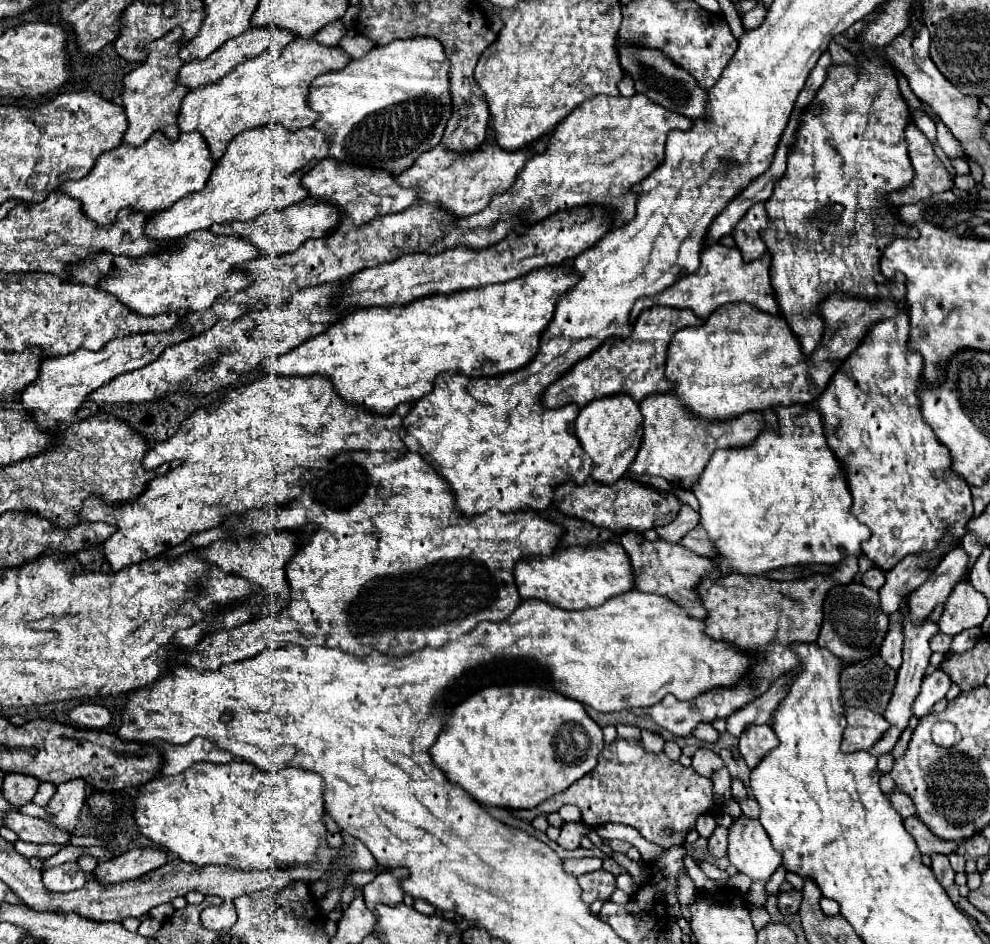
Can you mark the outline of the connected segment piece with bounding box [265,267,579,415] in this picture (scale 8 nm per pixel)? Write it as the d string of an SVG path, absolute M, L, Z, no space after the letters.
M543 267L501 285L429 295L429 299L417 299L417 303L409 303L409 307L369 307L369 311L353 311L353 315L339 319L325 333L309 337L293 351L277 359L265 359L265 373L271 371L277 375L297 377L325 375L333 381L337 393L345 401L387 415L399 403L411 403L425 397L443 373L461 371L467 377L501 375L531 363L537 355L541 333L553 319L557 299L569 291L577 279L579 275L575 269L557 271L557 267Z

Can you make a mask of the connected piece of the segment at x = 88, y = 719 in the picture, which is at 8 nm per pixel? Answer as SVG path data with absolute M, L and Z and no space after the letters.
M79 705L69 713L69 721L81 729L105 729L111 721L111 715L101 705Z

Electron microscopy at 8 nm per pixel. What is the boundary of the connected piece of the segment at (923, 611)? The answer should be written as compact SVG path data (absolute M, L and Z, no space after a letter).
M955 547L933 569L929 579L909 595L907 609L909 609L909 617L913 623L923 623L937 605L945 603L945 599L949 597L953 587L965 575L967 561L969 561L969 557L965 553L965 549Z

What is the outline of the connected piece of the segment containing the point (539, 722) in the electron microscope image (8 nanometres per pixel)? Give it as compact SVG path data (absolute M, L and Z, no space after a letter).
M505 685L505 687L485 687L479 693L471 695L469 699L465 699L463 703L459 703L453 713L447 719L445 729L441 731L441 735L437 737L435 745L431 747L431 757L437 763L437 767L441 771L445 771L445 775L453 781L459 783L473 799L487 803L487 805L497 805L497 807L511 807L511 809L533 809L537 807L541 801L565 791L569 785L573 785L575 781L579 781L583 775L587 775L595 765L597 765L597 755L603 749L603 733L601 727L587 715L585 707L575 701L569 699L553 689L545 689L545 687L535 687L535 685Z

